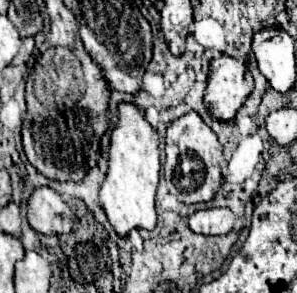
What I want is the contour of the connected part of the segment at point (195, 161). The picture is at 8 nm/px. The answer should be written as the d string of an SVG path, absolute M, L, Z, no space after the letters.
M187 112L185 116L171 122L167 128L167 144L165 144L165 182L173 196L183 204L195 202L211 202L221 186L221 160L223 146L219 144L215 132L201 120L197 112Z

